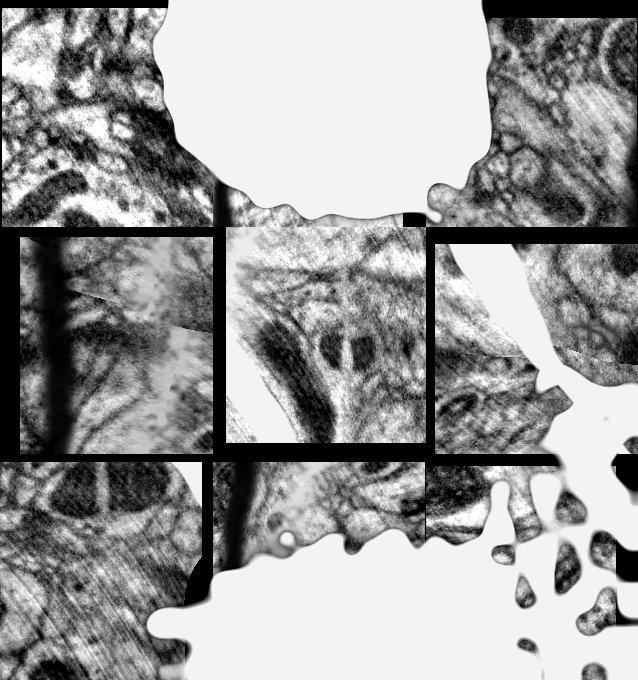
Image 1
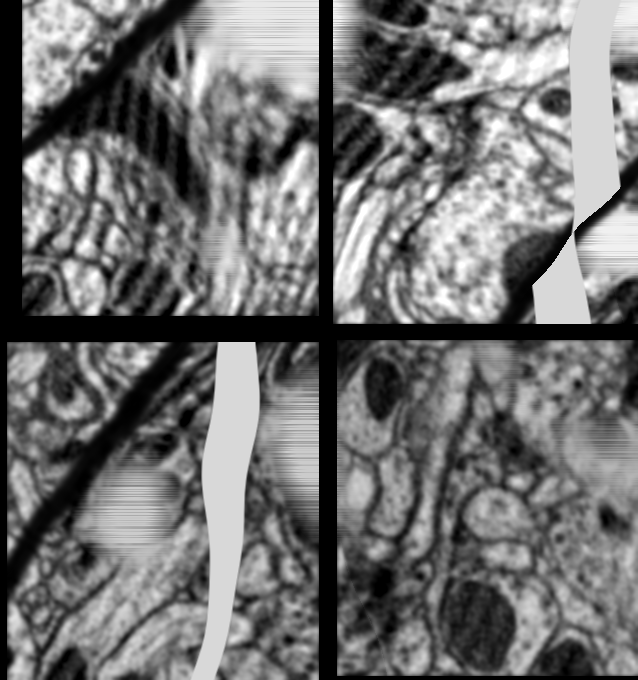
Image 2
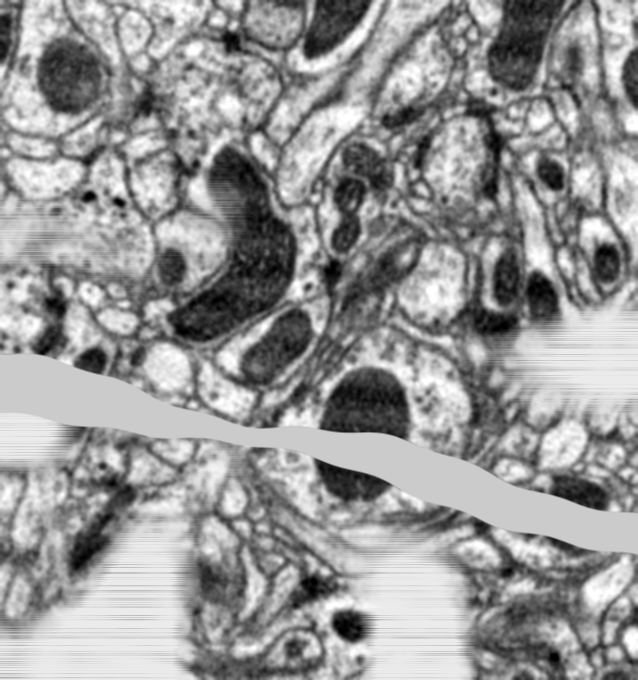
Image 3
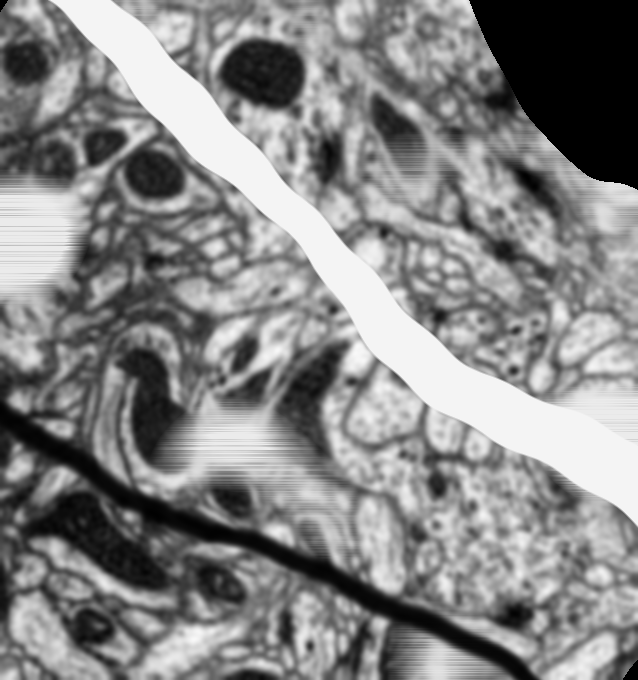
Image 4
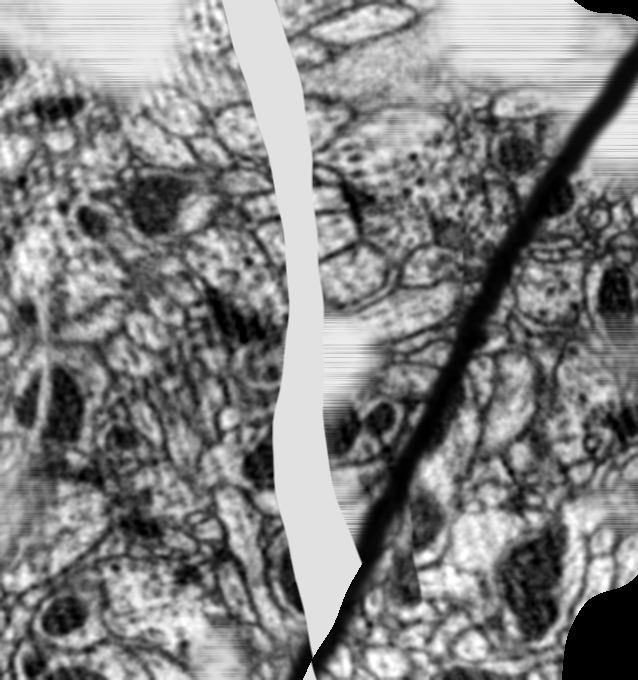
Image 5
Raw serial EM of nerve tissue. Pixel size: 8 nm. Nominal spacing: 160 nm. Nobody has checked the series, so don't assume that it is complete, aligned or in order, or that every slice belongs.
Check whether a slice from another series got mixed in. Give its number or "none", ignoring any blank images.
none

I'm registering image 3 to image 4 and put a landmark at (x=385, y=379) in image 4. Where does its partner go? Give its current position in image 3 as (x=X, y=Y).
(x=180, y=266)

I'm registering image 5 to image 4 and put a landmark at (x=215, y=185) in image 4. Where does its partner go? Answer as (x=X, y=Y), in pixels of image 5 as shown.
(x=102, y=549)

